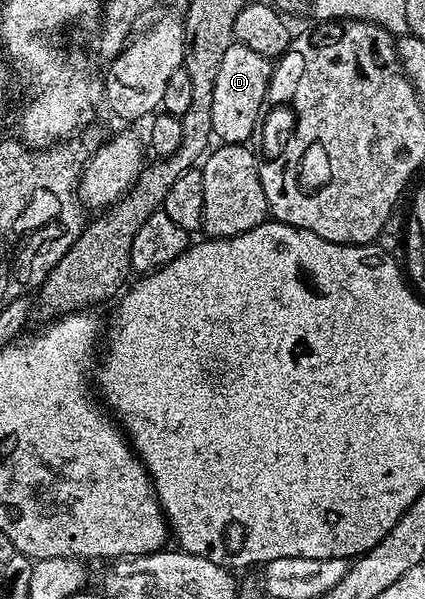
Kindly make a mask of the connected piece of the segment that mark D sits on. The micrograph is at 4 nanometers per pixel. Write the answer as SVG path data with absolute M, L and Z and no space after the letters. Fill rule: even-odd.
M232 43L225 51L213 88L212 131L222 144L242 145L250 142L254 133L256 136L257 126L264 112L263 100L271 81L272 68L272 62L268 58L257 55L257 51L249 51L249 47L244 45Z

